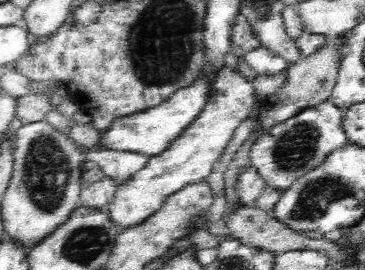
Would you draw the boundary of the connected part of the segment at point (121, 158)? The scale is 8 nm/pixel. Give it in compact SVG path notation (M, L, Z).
M77 144L86 160L94 162L103 170L103 175L111 180L115 186L121 185L131 179L135 173L143 169L150 159L139 154L119 151L101 150L93 151L83 145Z

